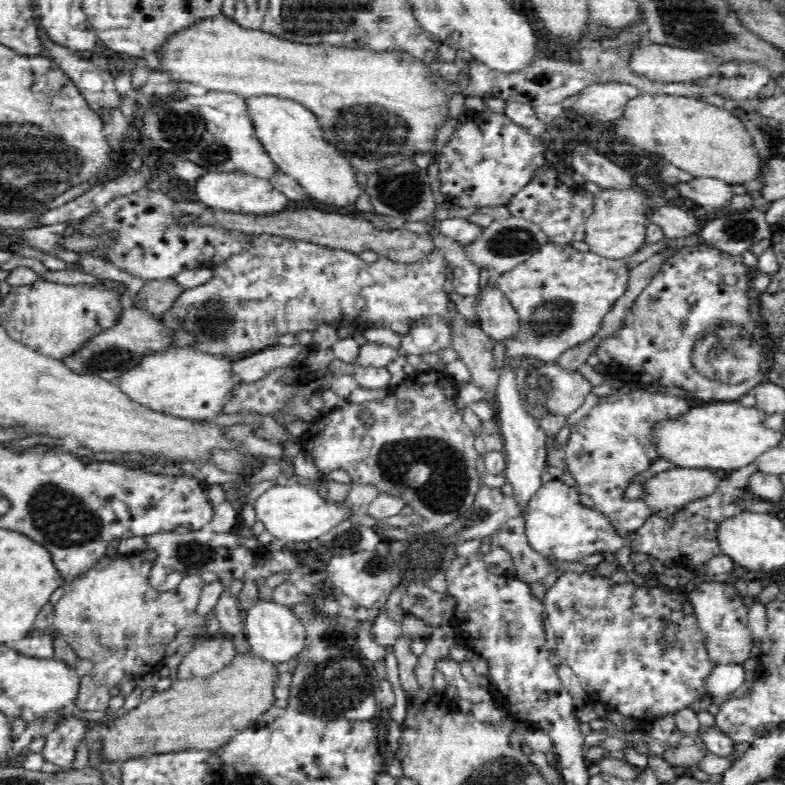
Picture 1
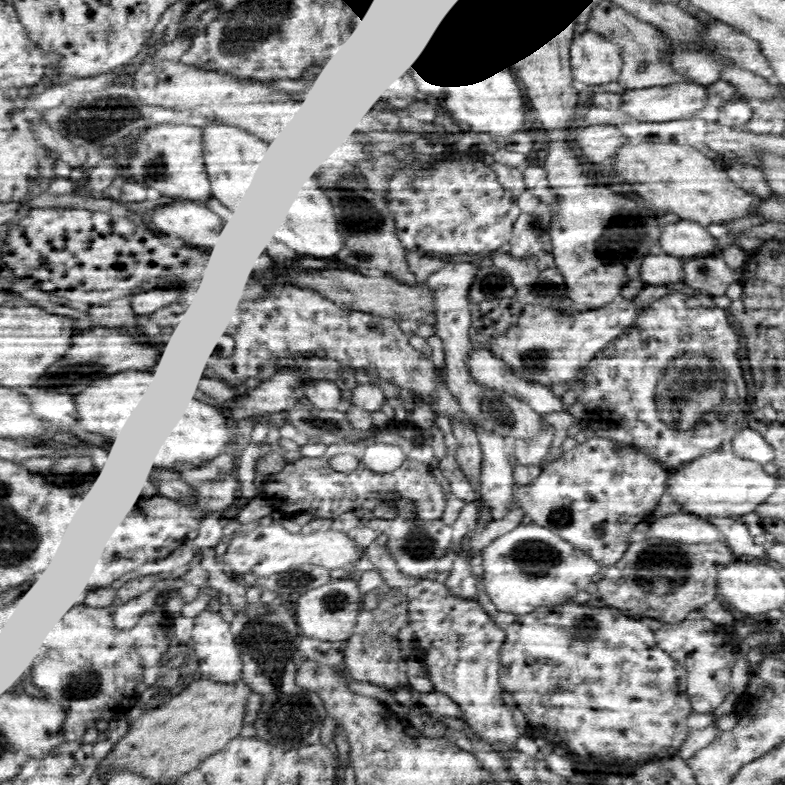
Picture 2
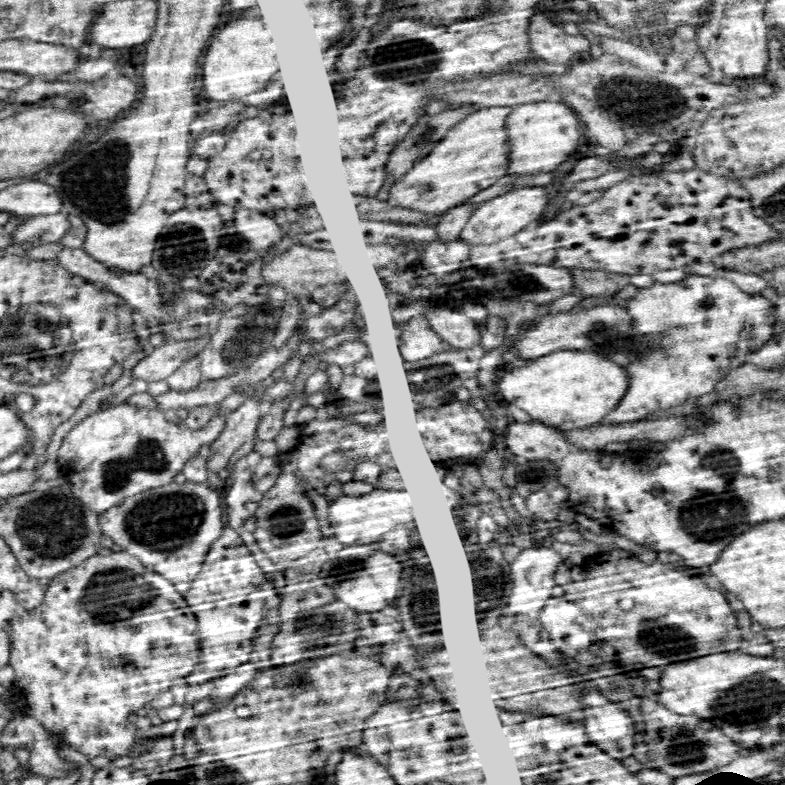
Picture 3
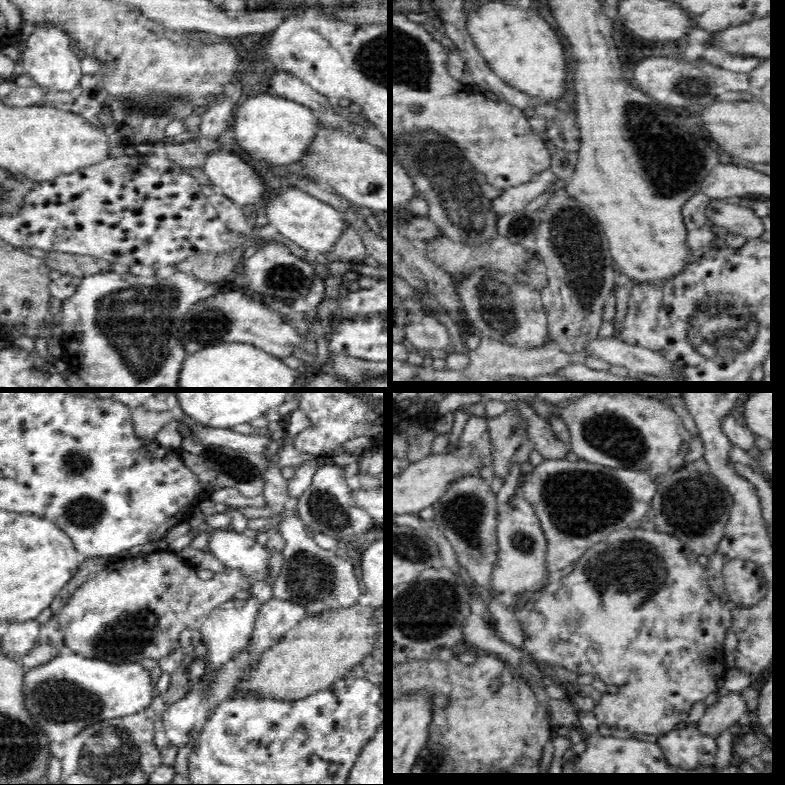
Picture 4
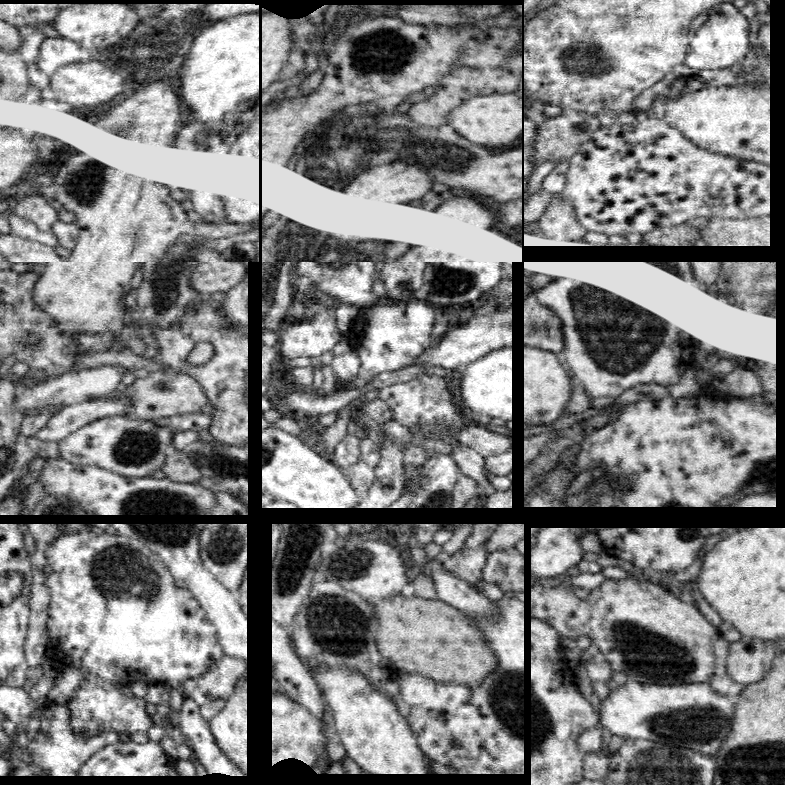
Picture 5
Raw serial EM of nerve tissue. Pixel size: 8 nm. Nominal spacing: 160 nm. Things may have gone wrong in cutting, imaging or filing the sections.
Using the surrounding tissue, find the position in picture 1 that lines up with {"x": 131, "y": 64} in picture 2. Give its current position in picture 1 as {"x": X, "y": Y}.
{"x": 194, "y": 37}

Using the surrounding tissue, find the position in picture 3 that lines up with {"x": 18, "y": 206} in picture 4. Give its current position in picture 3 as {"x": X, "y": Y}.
{"x": 784, "y": 205}

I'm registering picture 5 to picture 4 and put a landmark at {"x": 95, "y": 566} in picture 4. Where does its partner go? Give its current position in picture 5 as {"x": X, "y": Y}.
{"x": 679, "y": 592}

